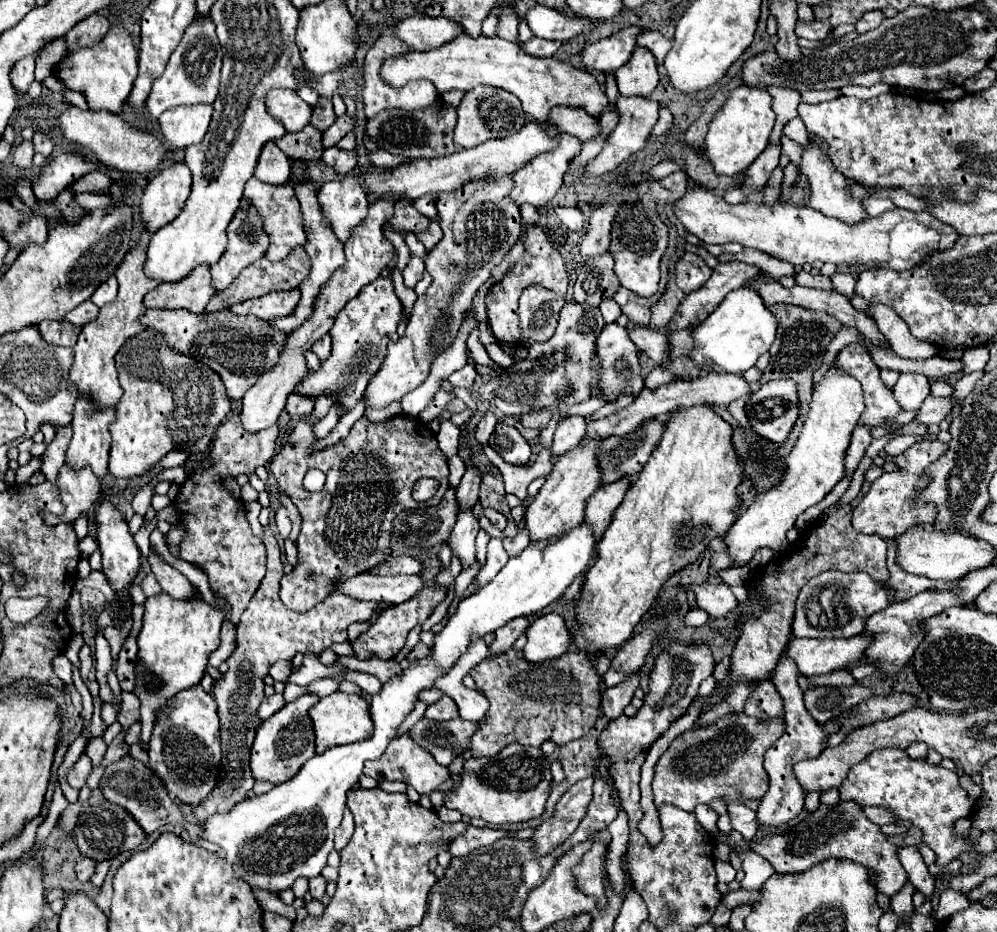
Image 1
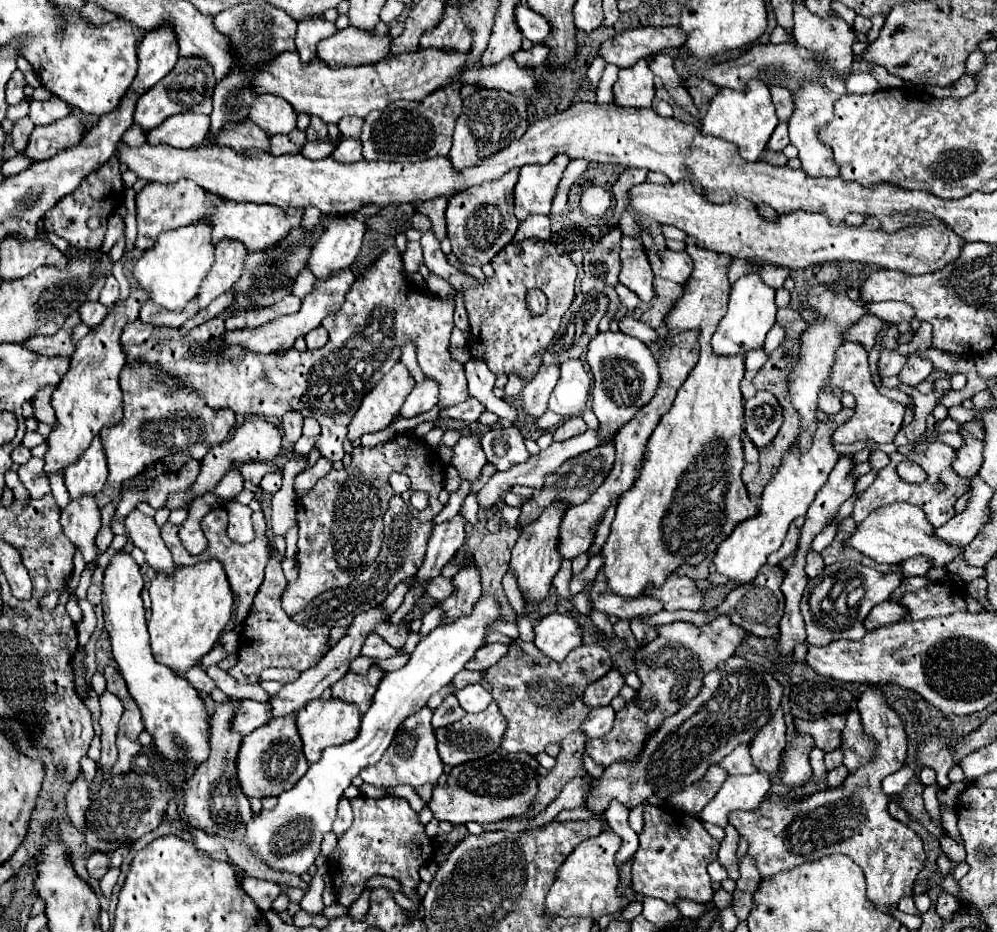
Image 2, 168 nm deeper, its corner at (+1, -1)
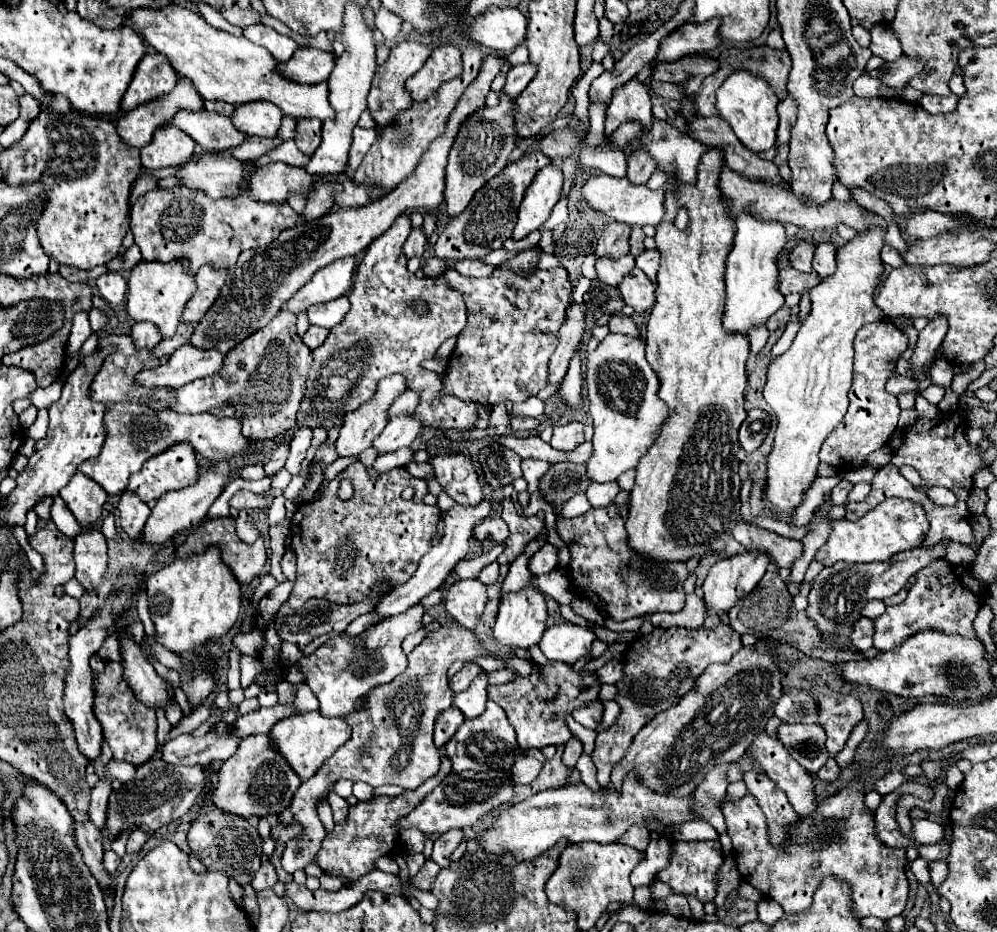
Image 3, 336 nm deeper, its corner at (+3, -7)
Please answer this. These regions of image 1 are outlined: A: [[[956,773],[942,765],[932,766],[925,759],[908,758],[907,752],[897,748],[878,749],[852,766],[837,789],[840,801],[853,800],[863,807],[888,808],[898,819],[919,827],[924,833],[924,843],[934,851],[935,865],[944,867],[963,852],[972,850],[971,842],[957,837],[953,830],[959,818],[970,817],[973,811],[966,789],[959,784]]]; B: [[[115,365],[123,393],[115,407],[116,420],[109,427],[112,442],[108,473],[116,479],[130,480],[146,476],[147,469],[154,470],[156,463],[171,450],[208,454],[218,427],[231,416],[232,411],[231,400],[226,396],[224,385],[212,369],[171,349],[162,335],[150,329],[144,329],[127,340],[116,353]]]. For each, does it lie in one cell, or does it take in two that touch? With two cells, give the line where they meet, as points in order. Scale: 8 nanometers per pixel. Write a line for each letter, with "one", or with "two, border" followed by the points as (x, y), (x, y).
A: one
B: one

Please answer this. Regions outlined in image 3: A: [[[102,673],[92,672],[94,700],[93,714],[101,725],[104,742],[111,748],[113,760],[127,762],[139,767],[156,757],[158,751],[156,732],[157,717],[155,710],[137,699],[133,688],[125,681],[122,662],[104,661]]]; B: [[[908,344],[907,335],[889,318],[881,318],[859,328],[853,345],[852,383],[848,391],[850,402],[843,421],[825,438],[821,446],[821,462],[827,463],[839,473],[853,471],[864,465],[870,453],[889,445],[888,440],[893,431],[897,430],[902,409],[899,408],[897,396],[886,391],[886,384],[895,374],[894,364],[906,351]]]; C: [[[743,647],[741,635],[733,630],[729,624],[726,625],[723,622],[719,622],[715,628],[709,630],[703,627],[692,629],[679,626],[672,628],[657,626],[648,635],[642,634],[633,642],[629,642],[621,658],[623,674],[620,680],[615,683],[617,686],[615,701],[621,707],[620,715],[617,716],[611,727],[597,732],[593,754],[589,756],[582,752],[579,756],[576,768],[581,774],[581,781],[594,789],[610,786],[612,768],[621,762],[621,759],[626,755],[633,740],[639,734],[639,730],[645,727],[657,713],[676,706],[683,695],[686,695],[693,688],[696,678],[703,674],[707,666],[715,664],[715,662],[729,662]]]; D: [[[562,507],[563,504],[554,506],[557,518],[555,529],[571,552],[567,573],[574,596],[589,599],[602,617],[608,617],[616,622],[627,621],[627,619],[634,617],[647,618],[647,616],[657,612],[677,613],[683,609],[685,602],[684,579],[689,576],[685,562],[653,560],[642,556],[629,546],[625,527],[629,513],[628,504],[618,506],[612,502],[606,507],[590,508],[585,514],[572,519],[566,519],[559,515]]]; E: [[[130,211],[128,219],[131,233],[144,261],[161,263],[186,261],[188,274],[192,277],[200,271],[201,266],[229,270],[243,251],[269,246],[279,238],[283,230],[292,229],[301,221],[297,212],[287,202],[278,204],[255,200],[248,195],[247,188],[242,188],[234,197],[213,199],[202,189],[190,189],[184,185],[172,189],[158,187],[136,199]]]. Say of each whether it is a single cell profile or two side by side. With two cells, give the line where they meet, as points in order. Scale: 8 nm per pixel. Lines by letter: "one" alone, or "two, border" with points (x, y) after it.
A: one
B: one
C: two, border (591, 756), (595, 768), (596, 782), (600, 787)
D: one
E: one

